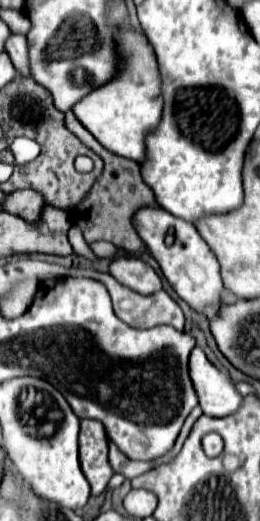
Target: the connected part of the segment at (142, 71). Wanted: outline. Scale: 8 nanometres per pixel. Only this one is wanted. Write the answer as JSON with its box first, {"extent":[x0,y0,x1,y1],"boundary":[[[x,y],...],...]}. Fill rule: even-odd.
{"extent":[73,22,163,162],"boundary":[[[131,22],[127,24],[127,38],[123,38],[123,54],[127,54],[127,74],[123,78],[115,78],[115,82],[103,86],[103,90],[95,90],[95,94],[87,94],[83,102],[77,102],[73,112],[79,122],[113,154],[145,162],[147,136],[159,126],[163,116],[163,96],[161,96],[161,74],[157,68],[157,60],[149,42],[139,36]]]}

